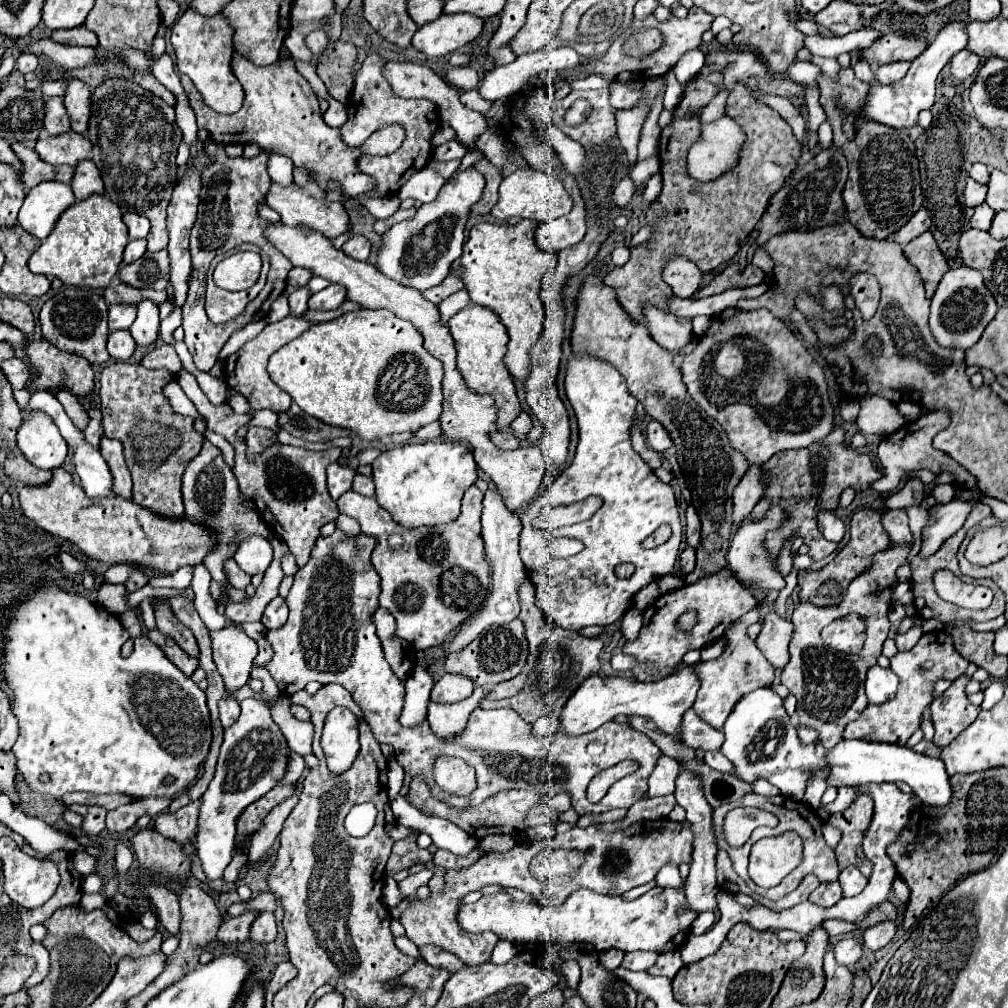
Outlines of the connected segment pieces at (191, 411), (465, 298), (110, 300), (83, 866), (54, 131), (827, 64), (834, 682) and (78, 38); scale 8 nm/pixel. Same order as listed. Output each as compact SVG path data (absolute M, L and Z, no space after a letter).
M176 380L168 383L164 387L163 393L175 412L184 416L192 416L195 419L203 418L197 412L194 404L189 400Z
M461 288L461 290L455 292L453 296L449 296L443 304L439 304L439 312L441 312L441 320L443 320L443 324L447 324L447 320L449 320L455 312L463 310L469 302L471 302L471 298L469 298L467 288Z
M115 282L103 290L103 298L107 304L137 304L143 298L161 304L167 298L167 292L157 292L153 288L133 288L129 284Z
M77 852L73 854L73 862L75 862L75 870L85 876L85 874L93 874L97 868L97 858L85 854L85 852Z
M59 96L45 98L45 106L43 106L43 126L45 126L45 130L51 136L57 136L57 134L69 130L69 116L65 112L63 98L59 98Z
M811 56L811 62L817 64L825 76L829 76L829 78L833 78L833 80L839 78L841 66L839 66L839 62L837 62L835 58L819 58L819 56Z
M799 602L795 606L795 612L791 616L795 624L795 632L789 644L789 654L791 660L787 668L783 668L783 684L791 690L791 694L797 698L797 716L799 716L799 726L807 726L819 732L819 742L829 750L837 746L843 740L843 730L849 722L853 722L867 706L865 698L865 674L871 666L877 664L877 656L881 654L881 646L887 638L889 632L889 618L887 612L881 614L871 614L867 618L867 640L863 650L857 656L847 656L841 652L835 652L833 648L827 648L821 642L821 630L825 626L825 614L831 612L827 622L835 618L833 610L837 608L817 608L809 602Z
M77 26L71 30L55 30L51 38L59 40L61 44L79 44L79 46L97 46L99 44L99 38L95 36L95 32L87 30L85 26Z

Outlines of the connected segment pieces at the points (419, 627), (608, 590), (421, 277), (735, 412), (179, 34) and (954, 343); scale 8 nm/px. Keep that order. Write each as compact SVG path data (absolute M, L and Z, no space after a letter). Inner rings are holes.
M469 488L463 496L461 514L453 522L433 528L403 528L377 504L375 496L363 496L355 490L345 492L337 500L339 512L355 518L361 524L361 532L377 540L371 564L381 576L379 604L395 616L397 636L419 650L443 646L457 632L459 624L481 608L487 596L493 570L485 558L481 538L481 498L483 492L479 488ZM443 596L447 596L447 606Z
M573 354L567 362L567 374L565 374L565 392L567 398L575 410L577 422L579 422L579 444L575 458L571 466L553 482L553 486L539 496L521 516L521 540L519 540L519 554L521 560L529 572L531 582L537 588L537 604L541 606L543 614L549 622L559 624L567 630L581 630L583 626L607 626L617 622L625 610L631 606L631 596L645 588L655 578L661 578L669 574L675 568L675 560L679 554L681 544L681 522L679 522L679 510L673 496L673 490L669 484L661 482L649 464L631 448L629 440L629 428L635 414L637 398L627 390L625 378L615 370L609 362L599 360L595 356L581 356ZM597 494L603 498L603 506L585 522L585 524L573 524L564 526L553 532L539 530L533 526L533 520L541 514L545 506L561 506L561 504L573 504L577 500L585 500L587 496ZM661 524L669 524L673 534L671 538L659 546L659 550L645 550L641 542L653 534ZM621 562L631 562L635 566L635 572L631 578L617 578L615 566Z
M475 168L459 172L451 182L447 182L441 188L435 202L423 204L417 210L415 218L391 226L381 236L381 246L377 256L379 272L383 272L385 276L393 278L403 286L411 286L421 292L439 286L449 274L453 262L461 256L461 248L465 240L463 230L469 216L469 208L479 200L483 184L485 180L483 176L479 176Z
M731 308L713 316L699 346L683 358L681 372L691 398L727 430L731 444L747 456L749 464L765 464L773 454L787 448L807 448L821 442L833 430L835 408L829 398L823 366L799 342L797 334L769 310L743 312Z
M185 12L173 26L171 44L175 48L175 64L181 74L187 74L201 94L203 102L218 113L232 114L243 104L243 88L231 72L233 28L223 16L205 18L197 12Z
M967 266L953 268L943 276L935 296L931 298L931 334L939 346L967 350L981 338L985 326L993 320L995 312L997 304L987 286L983 284L983 276Z

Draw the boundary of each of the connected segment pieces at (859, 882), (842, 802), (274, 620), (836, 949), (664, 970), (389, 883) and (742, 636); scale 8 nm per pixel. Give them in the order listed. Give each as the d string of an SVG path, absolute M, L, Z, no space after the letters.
M847 866L841 874L839 874L839 884L843 888L843 896L857 896L865 886L867 886L867 878L859 872L859 868Z
M839 788L839 794L837 794L835 802L825 804L823 808L825 808L825 812L835 814L835 812L841 812L841 810L849 808L849 804L851 804L853 798L855 798L855 788Z
M277 596L277 598L273 598L273 600L267 604L267 608L265 608L265 612L263 612L263 618L261 618L261 624L263 624L267 630L279 628L279 626L283 626L283 624L287 622L287 616L289 616L289 608L287 608L285 598Z
M843 938L833 944L833 954L837 964L853 968L855 962L861 958L861 946L853 938Z
M671 950L671 952L665 952L659 956L657 964L649 970L651 975L654 976L667 976L667 978L673 979L675 974L683 968L683 960L681 960L681 952L679 950Z
M387 878L385 880L385 888L383 888L383 902L393 908L393 904L397 904L401 900L401 894L399 894L399 888L397 888L397 882L393 878Z
M755 606L753 610L749 610L747 614L743 614L739 620L735 620L729 628L727 628L727 648L725 652L711 660L711 662L697 662L693 664L699 680L701 680L701 688L697 692L697 700L695 700L695 714L711 724L713 728L721 730L729 712L733 710L735 702L745 696L747 692L759 688L759 686L767 686L767 684L773 684L773 678L775 678L775 668L771 668L771 664L767 664L767 660L763 660L763 654L755 648L755 642L747 636L747 626L759 622L761 614L759 614L759 606Z

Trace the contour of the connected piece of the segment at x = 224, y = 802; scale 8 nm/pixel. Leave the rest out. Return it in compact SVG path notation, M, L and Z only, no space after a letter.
M247 698L241 704L241 716L237 722L225 730L221 744L221 754L207 792L203 794L203 806L199 816L199 834L197 834L197 852L203 864L207 880L221 880L227 864L233 860L233 838L235 838L235 820L243 808L263 794L267 794L277 782L285 776L289 766L289 746L273 722L269 708L255 700Z

